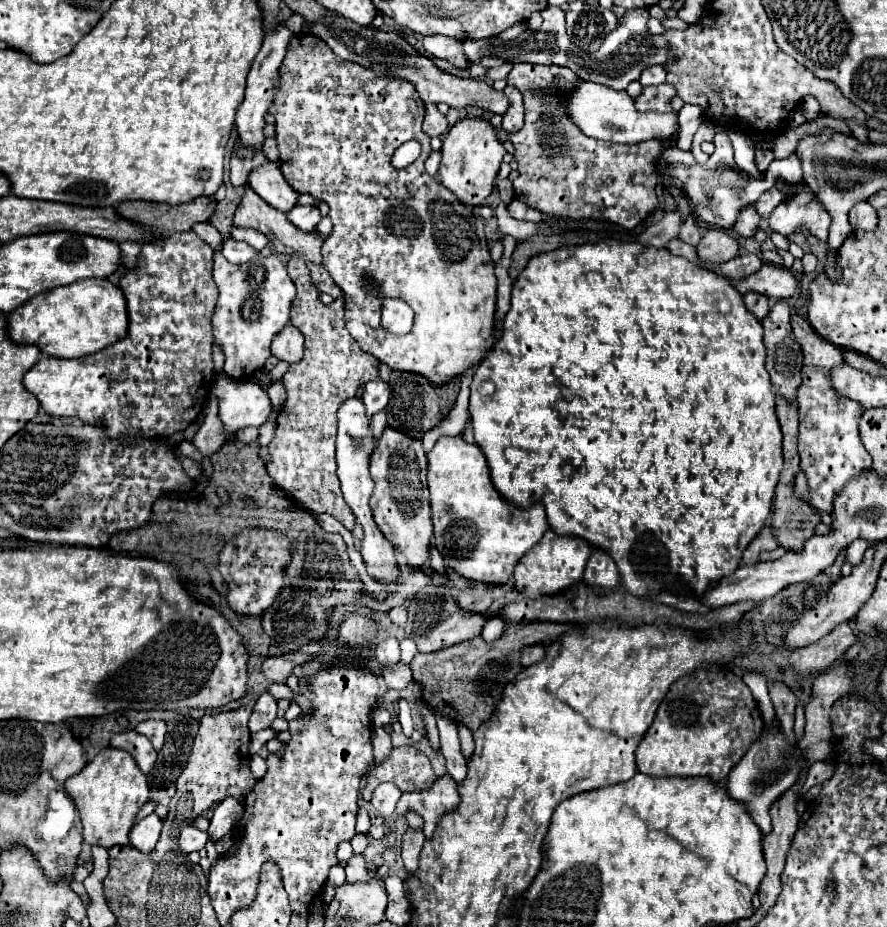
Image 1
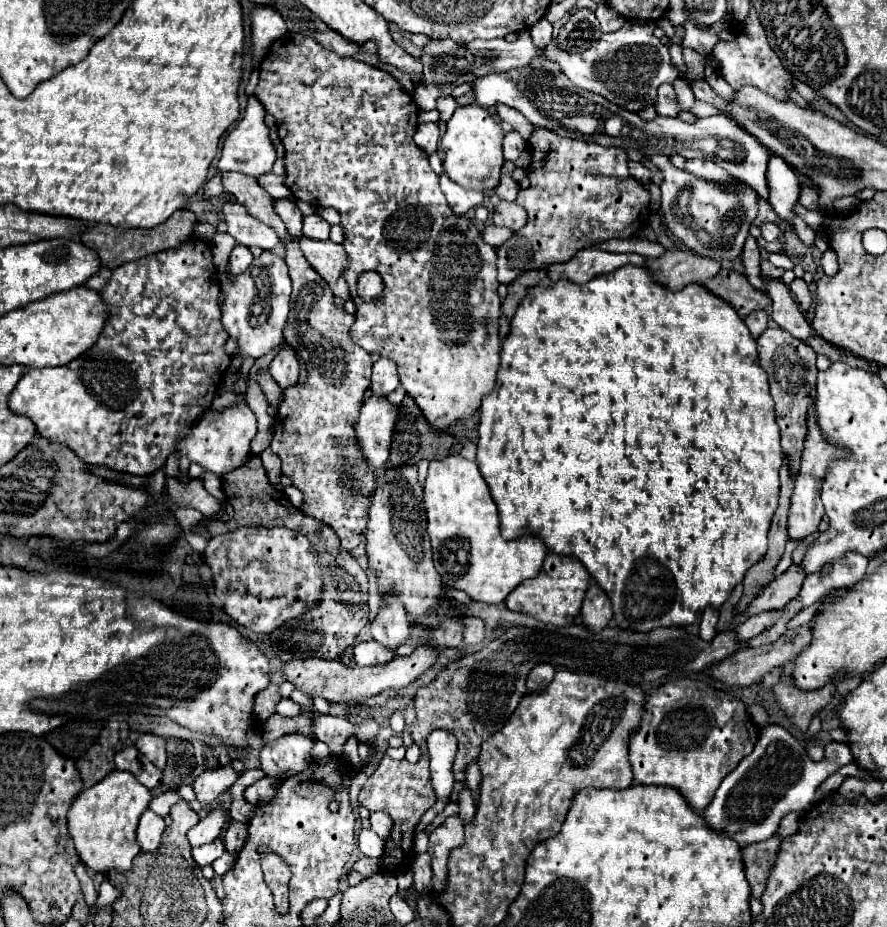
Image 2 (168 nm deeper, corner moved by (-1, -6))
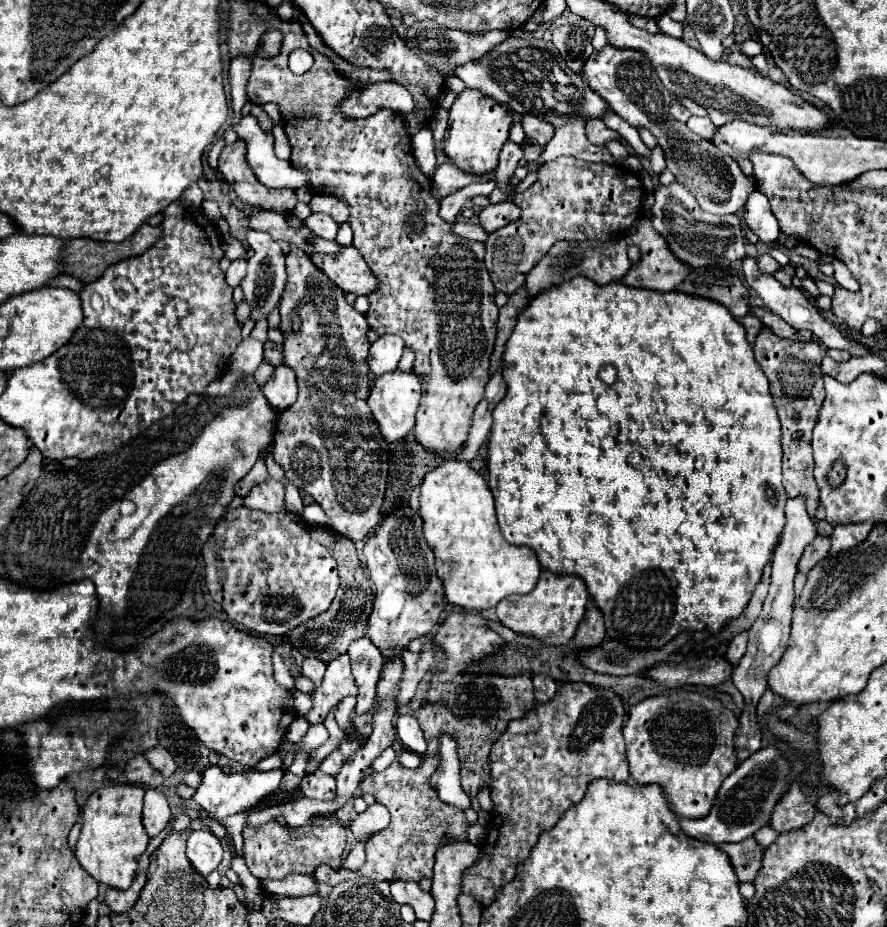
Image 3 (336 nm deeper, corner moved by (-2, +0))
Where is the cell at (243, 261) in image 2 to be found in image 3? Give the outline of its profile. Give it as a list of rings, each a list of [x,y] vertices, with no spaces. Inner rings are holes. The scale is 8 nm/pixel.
[[[238,258],[238,260],[232,260],[228,272],[226,272],[226,282],[236,288],[240,284],[240,280],[244,278],[244,270],[246,270],[246,260],[244,258]]]

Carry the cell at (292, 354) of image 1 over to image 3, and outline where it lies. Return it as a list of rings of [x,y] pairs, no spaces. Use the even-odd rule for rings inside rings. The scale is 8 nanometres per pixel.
[[[276,366],[274,374],[262,388],[268,404],[274,408],[274,412],[282,412],[284,408],[292,406],[296,402],[298,394],[298,382],[296,382],[296,372],[290,366]]]

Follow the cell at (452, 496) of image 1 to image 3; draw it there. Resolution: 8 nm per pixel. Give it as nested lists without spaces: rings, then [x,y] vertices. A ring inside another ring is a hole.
[[[446,460],[424,476],[420,486],[420,516],[424,520],[424,538],[436,556],[436,572],[444,584],[444,594],[450,604],[466,610],[494,608],[502,598],[512,594],[530,592],[540,576],[540,562],[528,546],[514,546],[504,540],[496,520],[494,496],[486,484],[486,478],[464,460]]]

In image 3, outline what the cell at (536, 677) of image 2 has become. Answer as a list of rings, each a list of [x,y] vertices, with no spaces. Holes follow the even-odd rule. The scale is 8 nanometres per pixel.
[[[536,674],[536,676],[532,678],[532,682],[534,682],[536,702],[546,702],[548,698],[554,696],[554,692],[556,692],[556,682],[554,682],[550,676],[546,676],[546,674]]]

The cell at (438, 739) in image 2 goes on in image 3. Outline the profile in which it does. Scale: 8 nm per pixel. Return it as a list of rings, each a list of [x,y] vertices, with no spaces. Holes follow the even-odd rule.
[[[450,734],[440,736],[440,766],[430,778],[432,788],[436,788],[438,798],[444,804],[456,806],[456,808],[468,808],[470,798],[460,786],[460,758],[458,758],[458,742]]]

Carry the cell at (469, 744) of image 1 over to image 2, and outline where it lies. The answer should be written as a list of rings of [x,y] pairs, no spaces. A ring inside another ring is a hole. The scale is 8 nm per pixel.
[[[471,762],[471,764],[469,764],[469,768],[467,768],[465,784],[467,784],[467,788],[469,788],[469,792],[471,792],[473,800],[479,800],[479,780],[481,780],[481,772],[479,772],[477,764],[475,764],[475,762]]]

